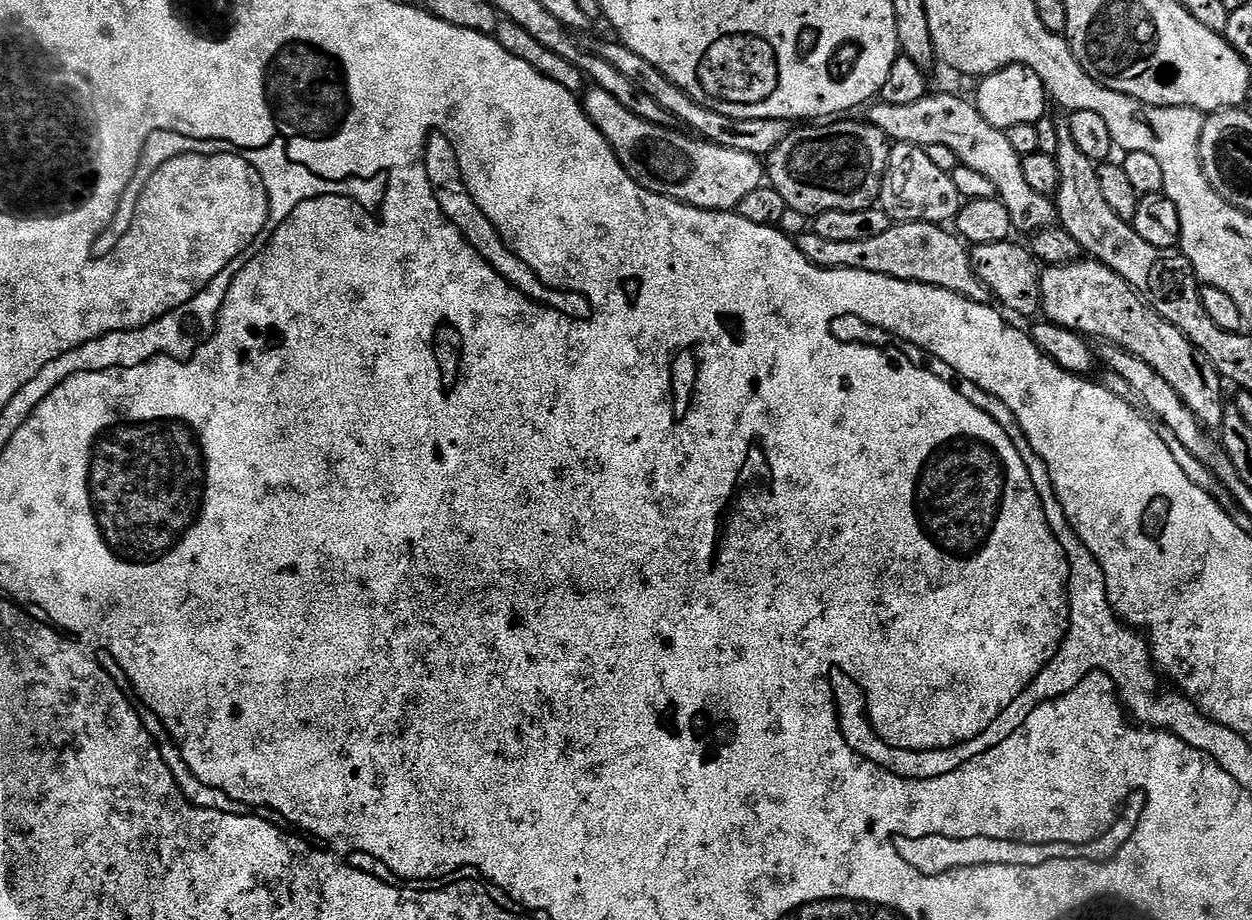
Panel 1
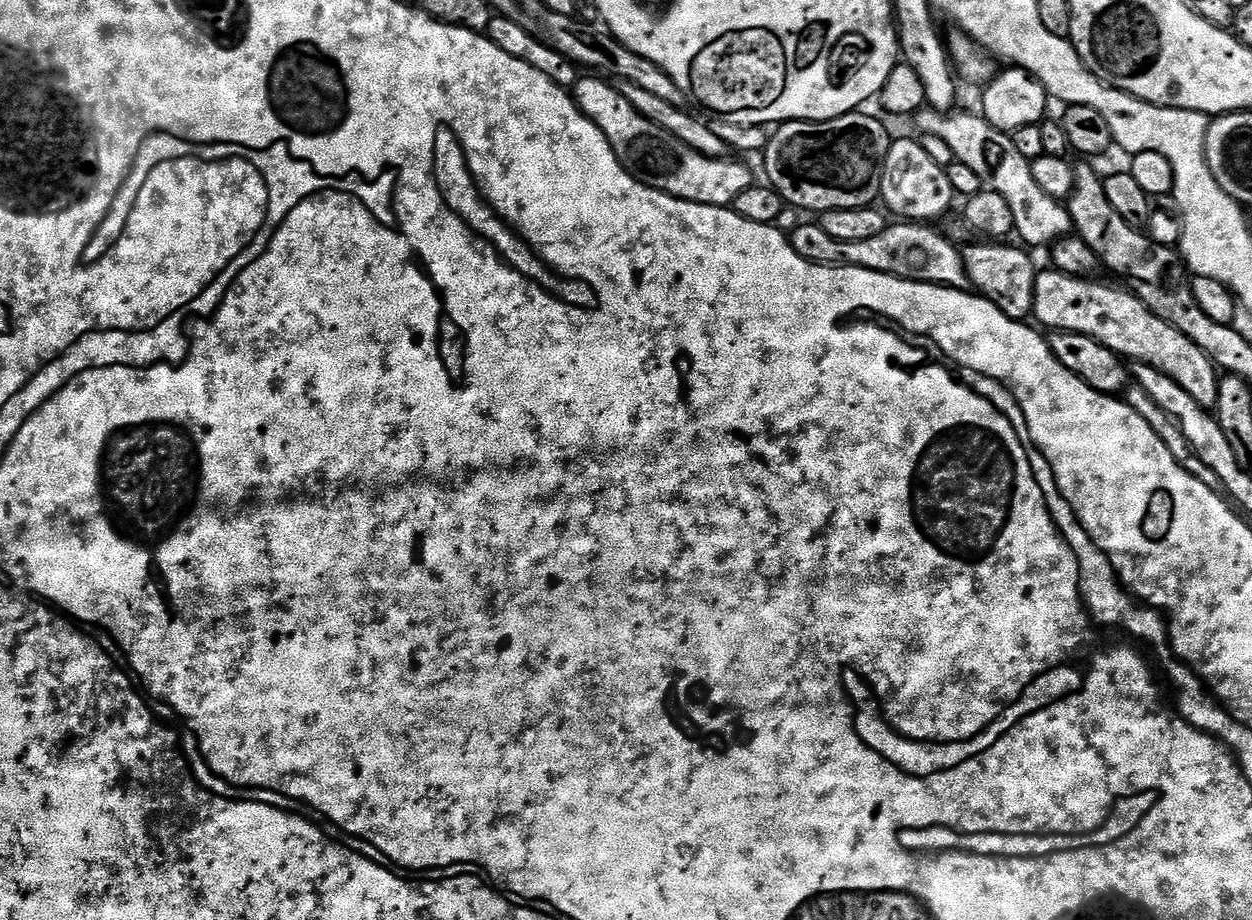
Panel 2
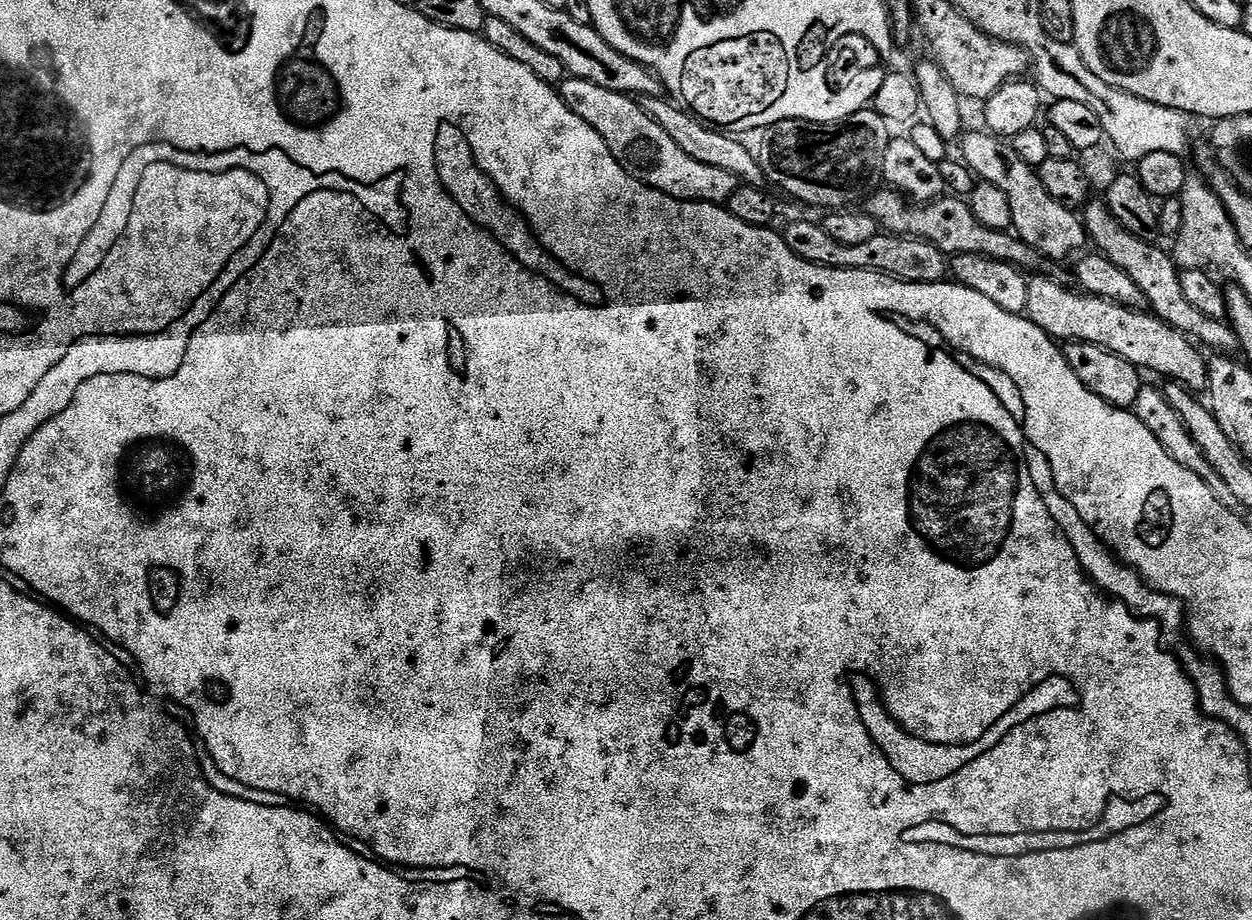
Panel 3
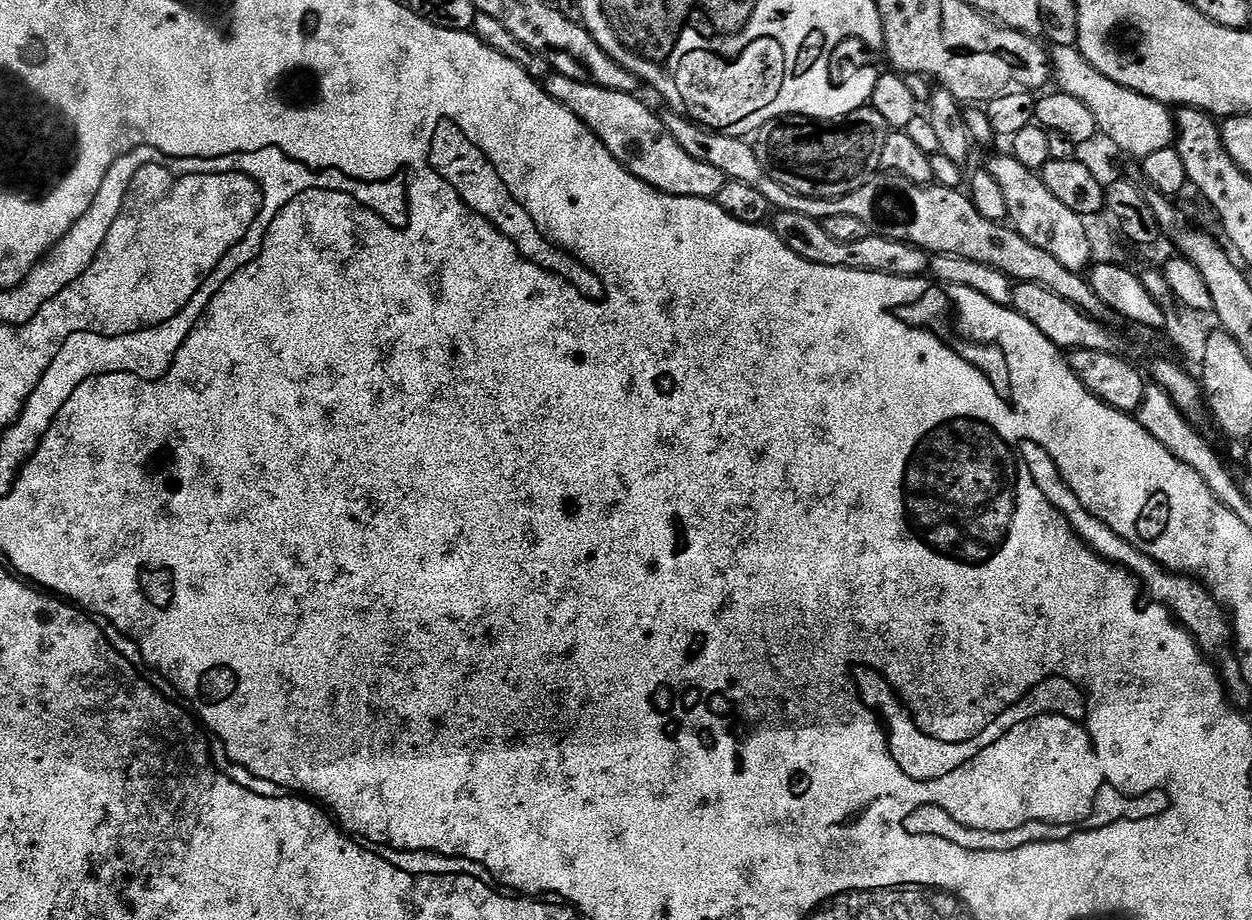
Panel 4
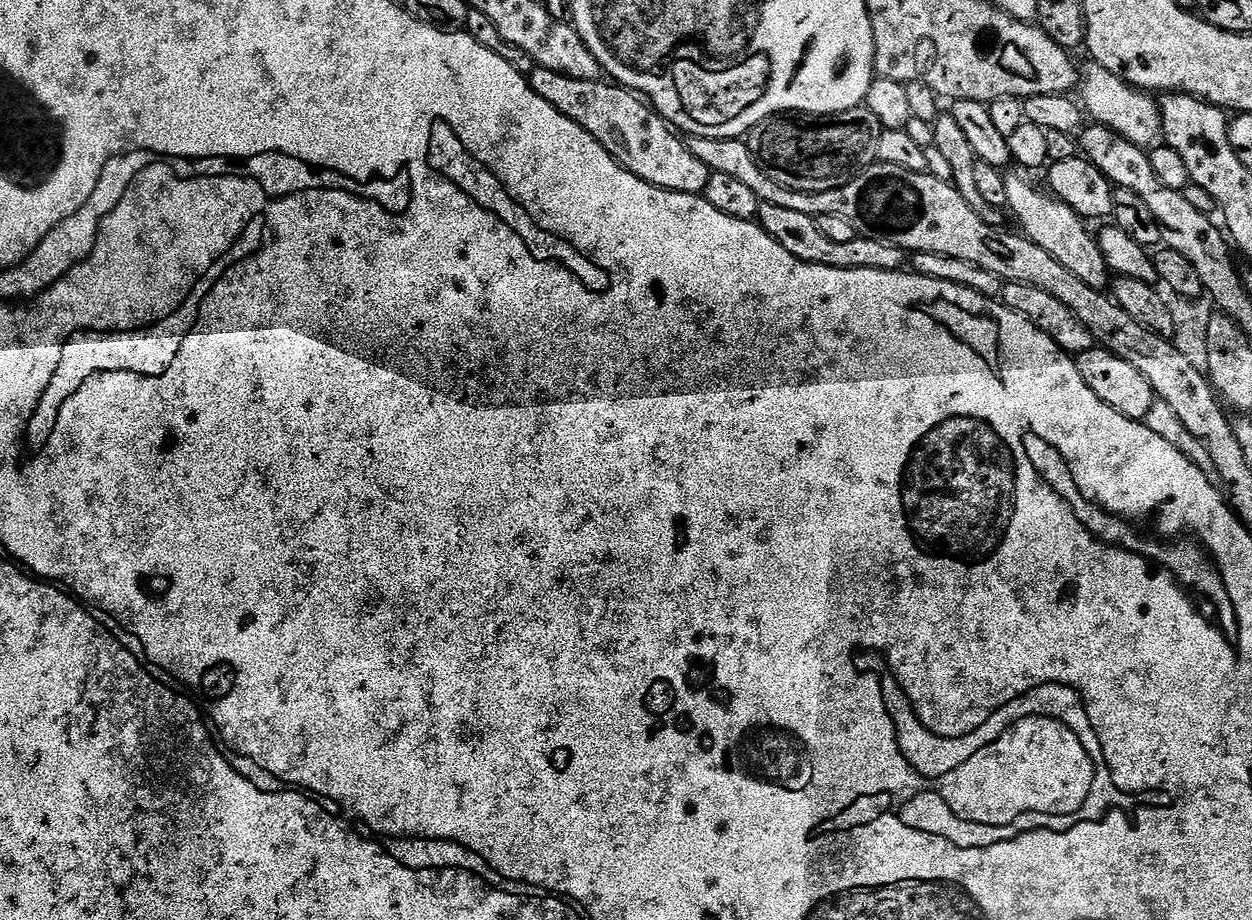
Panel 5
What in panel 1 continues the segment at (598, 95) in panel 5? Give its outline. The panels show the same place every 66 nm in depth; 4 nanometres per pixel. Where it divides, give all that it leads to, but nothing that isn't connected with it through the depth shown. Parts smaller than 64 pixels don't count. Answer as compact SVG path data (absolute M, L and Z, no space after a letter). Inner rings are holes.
M595 86L583 93L582 103L590 122L615 150L626 174L654 194L679 200L692 208L730 212L736 209L742 198L746 198L746 194L758 190L765 183L766 164L761 157L712 144L675 127L663 128L660 124L646 122L638 118L638 114L630 114L618 98Z

